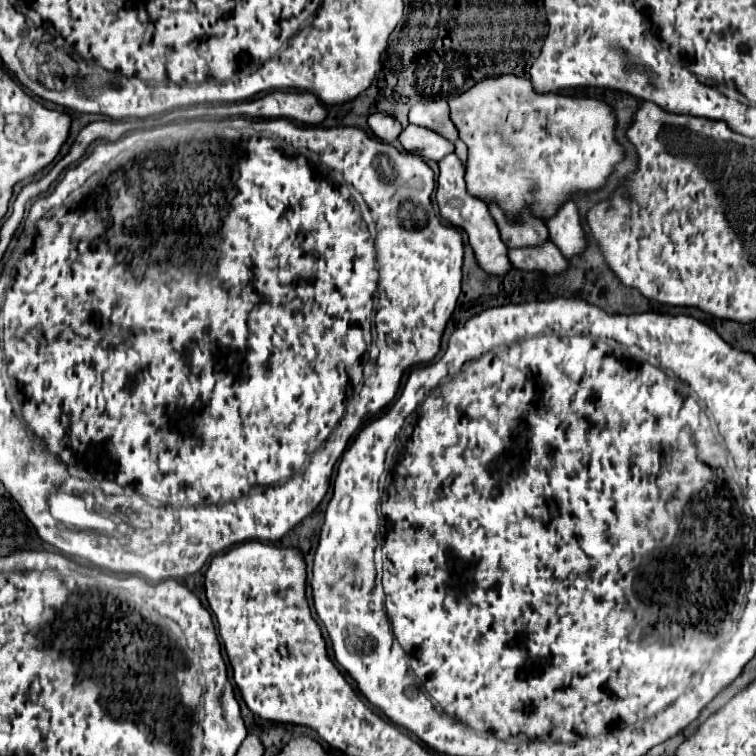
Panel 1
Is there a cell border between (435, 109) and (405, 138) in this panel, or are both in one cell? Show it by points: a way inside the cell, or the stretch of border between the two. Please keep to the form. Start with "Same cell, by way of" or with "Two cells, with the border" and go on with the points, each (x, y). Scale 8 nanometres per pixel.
Two cells, with the border (410, 123), (434, 130), (434, 132), (444, 136), (446, 140), (451, 140), (454, 143)

